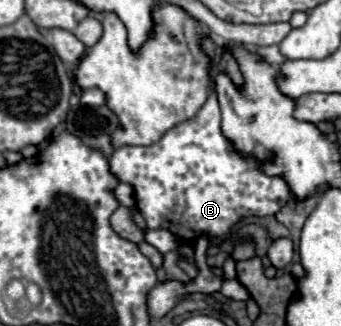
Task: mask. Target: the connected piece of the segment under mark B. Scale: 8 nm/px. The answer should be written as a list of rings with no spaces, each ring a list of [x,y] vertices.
[[[210,89],[206,105],[190,121],[172,127],[158,143],[148,147],[120,147],[110,159],[110,171],[120,183],[134,187],[136,207],[146,219],[148,229],[166,229],[180,243],[190,243],[196,237],[208,235],[210,239],[220,239],[230,233],[230,229],[240,221],[240,217],[252,213],[256,217],[276,215],[280,201],[290,197],[288,183],[282,177],[266,177],[254,159],[240,157],[220,129],[220,109],[214,89]]]

